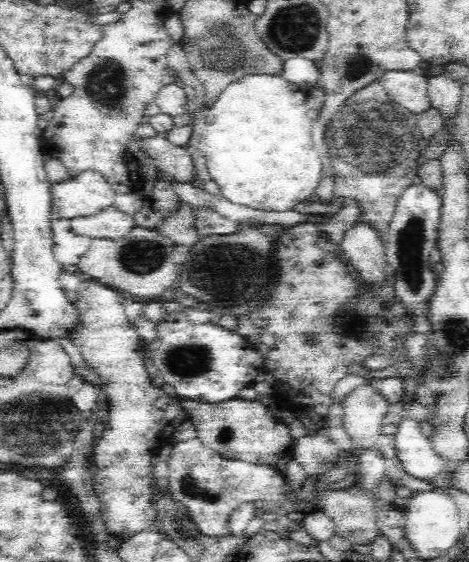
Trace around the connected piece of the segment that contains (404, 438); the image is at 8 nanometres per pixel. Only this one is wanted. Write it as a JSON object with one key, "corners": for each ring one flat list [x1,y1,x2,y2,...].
{"corners":[[406,415,396,431,396,453,404,471,414,479,434,483,434,479,448,475,448,461,432,449,420,423]]}

